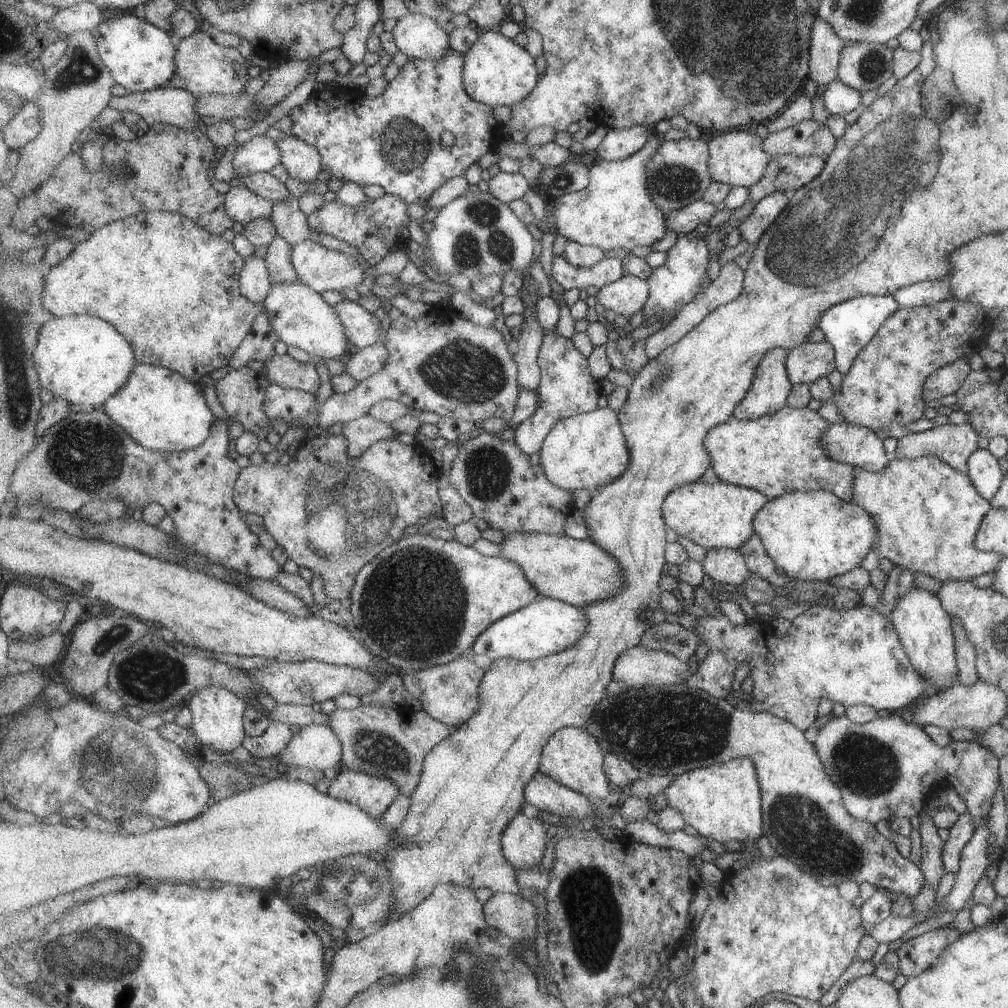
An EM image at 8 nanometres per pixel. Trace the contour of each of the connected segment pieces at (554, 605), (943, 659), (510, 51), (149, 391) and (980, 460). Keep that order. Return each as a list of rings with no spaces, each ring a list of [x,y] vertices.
[[[542,597],[493,623],[482,635],[478,636],[471,651],[487,656],[492,662],[503,657],[528,661],[560,653],[573,647],[586,635],[589,628],[590,620],[581,607],[561,599]]]
[[[915,586],[893,603],[889,619],[911,664],[924,679],[938,690],[947,688],[956,678],[954,638],[951,616],[935,594]]]
[[[497,29],[484,30],[473,48],[464,55],[466,91],[479,102],[495,106],[512,106],[525,100],[539,84],[537,60],[515,40],[503,36]]]
[[[145,363],[137,364],[126,386],[106,402],[103,410],[139,444],[156,451],[177,452],[196,449],[210,438],[216,420],[199,383],[187,380],[173,369]]]
[[[985,449],[974,450],[967,457],[966,475],[985,500],[990,500],[1002,484],[997,459]]]

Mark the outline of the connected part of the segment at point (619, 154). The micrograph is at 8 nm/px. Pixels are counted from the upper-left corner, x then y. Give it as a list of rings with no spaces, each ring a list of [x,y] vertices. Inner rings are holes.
[[[635,125],[628,129],[610,129],[595,150],[603,161],[625,160],[649,142],[649,128]]]

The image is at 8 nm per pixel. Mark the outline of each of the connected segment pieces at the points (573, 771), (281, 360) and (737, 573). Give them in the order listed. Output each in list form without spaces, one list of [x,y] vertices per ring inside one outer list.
[[[565,727],[558,730],[546,744],[540,771],[585,796],[605,798],[611,794],[613,784],[604,771],[604,759],[605,752],[602,746],[586,727]]]
[[[273,355],[265,362],[266,374],[272,383],[288,389],[299,389],[315,394],[321,388],[321,376],[317,364],[312,358],[295,360],[293,356]]]
[[[708,549],[703,563],[706,574],[717,582],[735,584],[738,589],[753,574],[749,571],[747,560],[737,549]]]

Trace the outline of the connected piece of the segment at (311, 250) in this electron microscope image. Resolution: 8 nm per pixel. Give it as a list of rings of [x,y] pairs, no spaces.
[[[310,239],[292,247],[292,252],[300,281],[318,293],[323,290],[355,289],[355,286],[363,285],[363,268],[348,253],[329,250]]]

